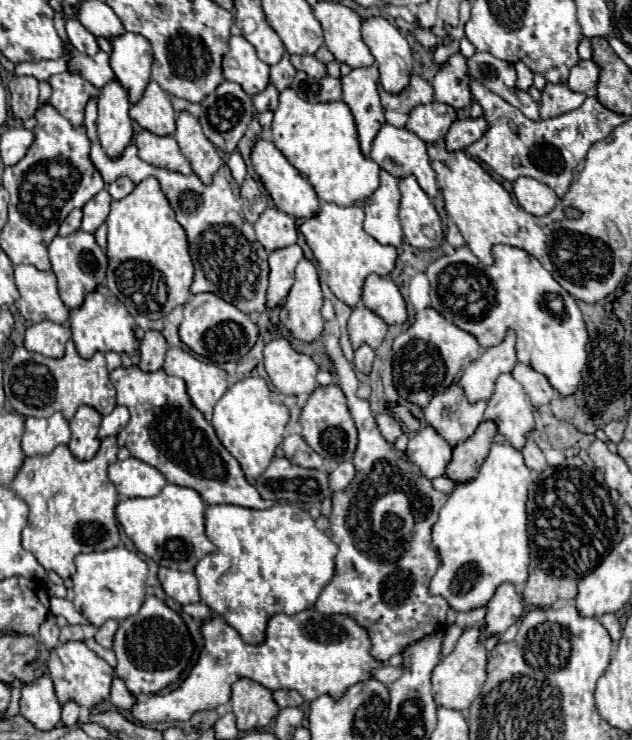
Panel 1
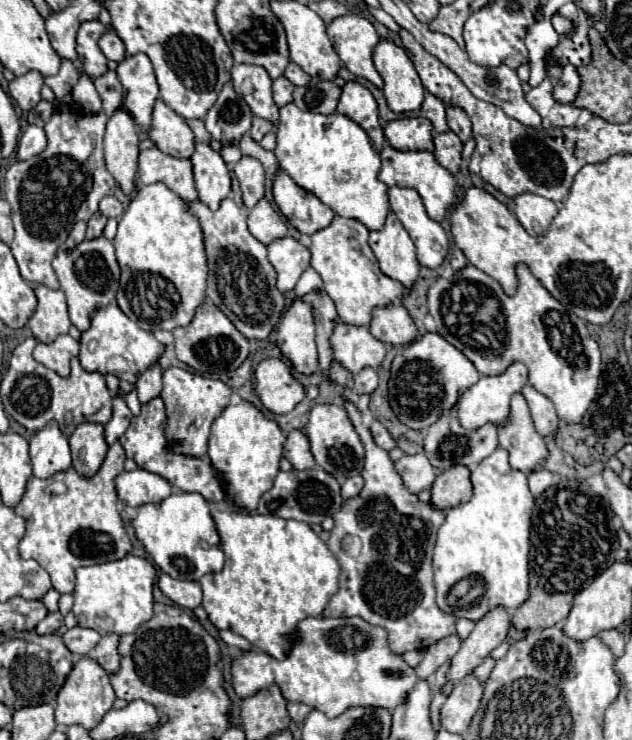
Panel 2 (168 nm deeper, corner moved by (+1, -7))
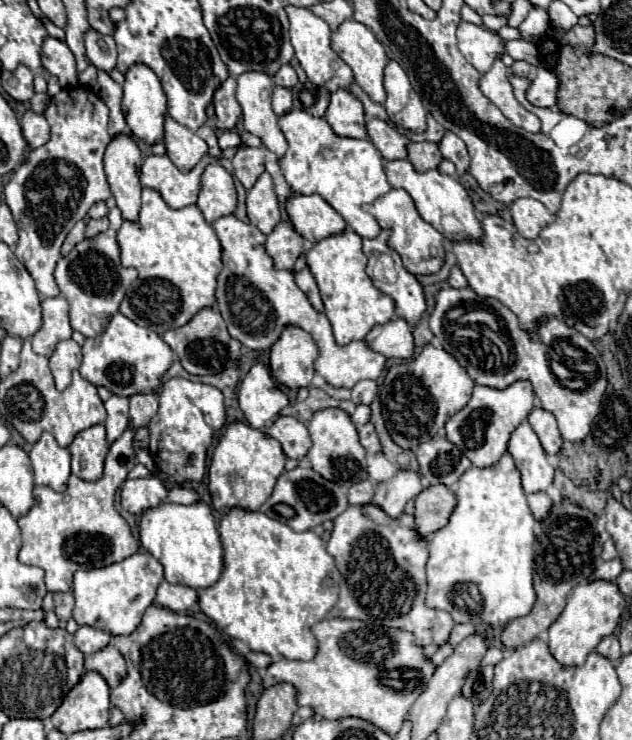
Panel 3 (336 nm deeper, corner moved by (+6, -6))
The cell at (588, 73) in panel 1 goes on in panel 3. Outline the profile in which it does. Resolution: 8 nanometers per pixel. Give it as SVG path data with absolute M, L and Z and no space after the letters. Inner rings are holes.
M538 67L530 87L526 89L526 99L536 107L556 107L556 93L558 93L558 77L550 73L546 67Z

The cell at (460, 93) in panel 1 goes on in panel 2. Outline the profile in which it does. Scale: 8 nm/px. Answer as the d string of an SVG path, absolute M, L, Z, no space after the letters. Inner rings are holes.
M447 106L445 112L447 112L449 128L451 128L451 130L465 142L465 140L471 136L471 120L467 118L467 114L465 114L461 108Z

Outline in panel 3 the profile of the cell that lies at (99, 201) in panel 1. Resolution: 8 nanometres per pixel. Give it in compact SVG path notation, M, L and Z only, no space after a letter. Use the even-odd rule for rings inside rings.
M102 217L102 219L90 219L90 221L86 223L86 237L90 239L90 237L94 237L94 235L106 231L106 229L108 229L108 217Z

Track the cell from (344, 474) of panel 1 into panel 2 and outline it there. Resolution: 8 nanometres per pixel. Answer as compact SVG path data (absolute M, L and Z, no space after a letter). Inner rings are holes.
M351 476L341 484L341 494L343 494L343 498L353 498L355 494L359 494L361 488L363 488L363 478Z

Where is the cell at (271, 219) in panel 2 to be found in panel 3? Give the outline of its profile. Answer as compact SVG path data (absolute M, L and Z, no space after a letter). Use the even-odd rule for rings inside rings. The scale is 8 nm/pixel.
M264 171L254 183L254 187L248 191L246 207L248 207L250 223L256 225L264 235L268 235L274 229L274 225L278 225L280 205L274 193L274 183L270 173Z

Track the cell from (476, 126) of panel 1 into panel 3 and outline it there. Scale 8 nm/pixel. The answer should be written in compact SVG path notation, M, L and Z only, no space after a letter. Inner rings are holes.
M408 143L406 149L408 149L406 159L414 165L414 171L418 171L418 173L436 169L436 165L442 159L436 143Z

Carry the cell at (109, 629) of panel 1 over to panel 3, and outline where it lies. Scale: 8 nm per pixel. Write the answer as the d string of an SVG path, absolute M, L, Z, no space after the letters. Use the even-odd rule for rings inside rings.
M110 643L106 649L86 657L86 671L96 671L110 687L116 687L126 675L126 661Z

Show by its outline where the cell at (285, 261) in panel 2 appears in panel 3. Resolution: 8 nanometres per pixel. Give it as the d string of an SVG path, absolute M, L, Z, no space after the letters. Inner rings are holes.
M280 221L272 233L266 235L266 253L274 259L278 269L294 267L294 261L300 257L304 249L304 239L296 233L292 223Z

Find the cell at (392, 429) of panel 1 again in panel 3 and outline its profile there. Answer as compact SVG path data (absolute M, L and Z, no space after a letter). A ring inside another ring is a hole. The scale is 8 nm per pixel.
M366 423L366 425L358 427L358 435L360 435L360 443L366 451L370 451L370 453L380 451L380 441L378 441L378 435L376 435L372 423Z

